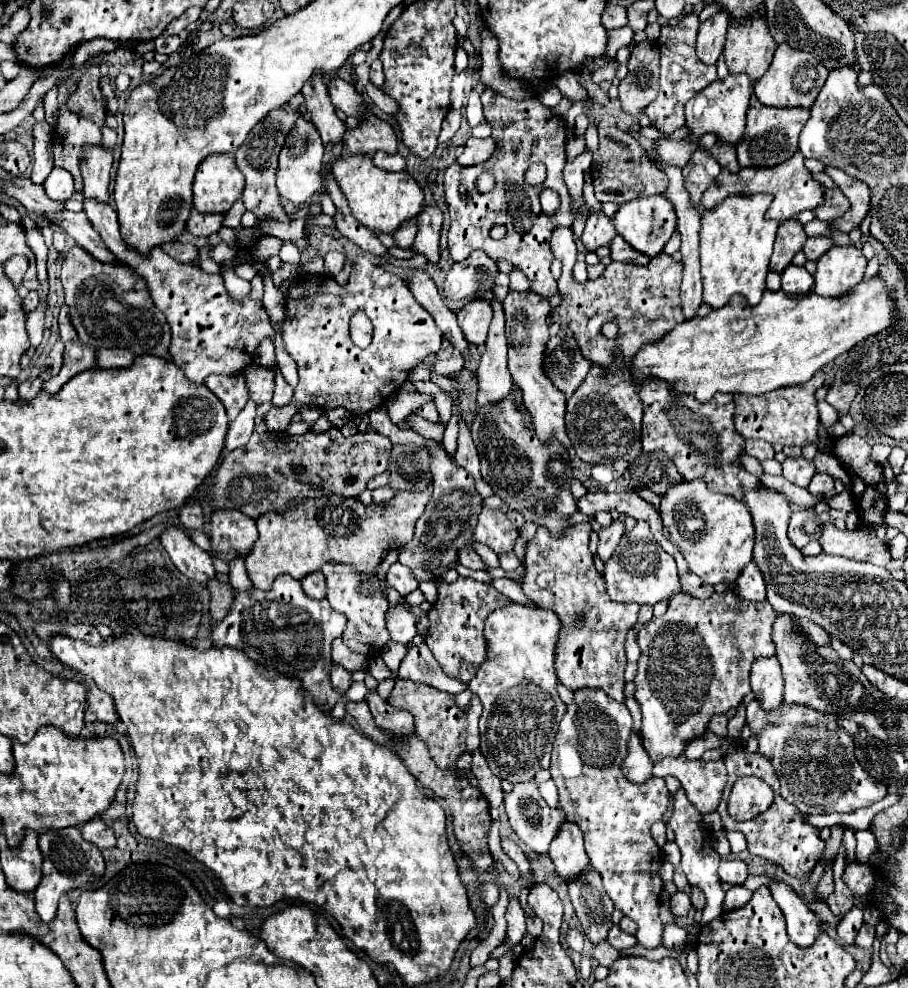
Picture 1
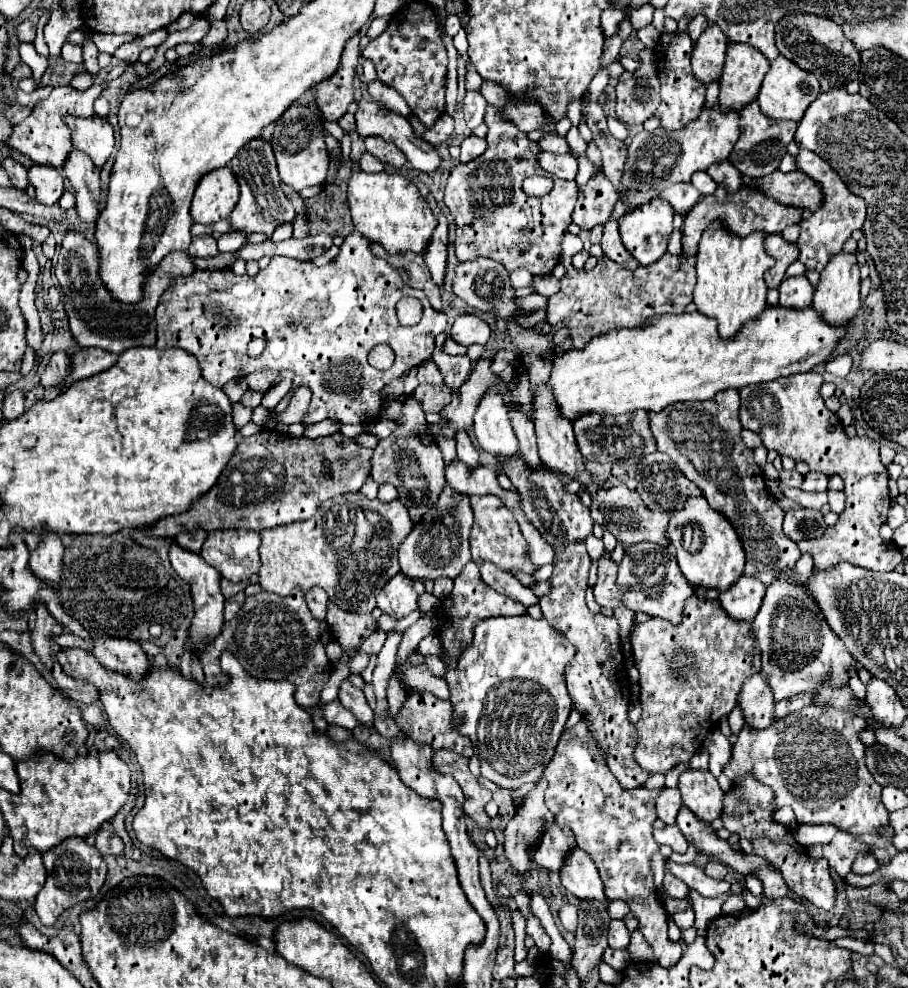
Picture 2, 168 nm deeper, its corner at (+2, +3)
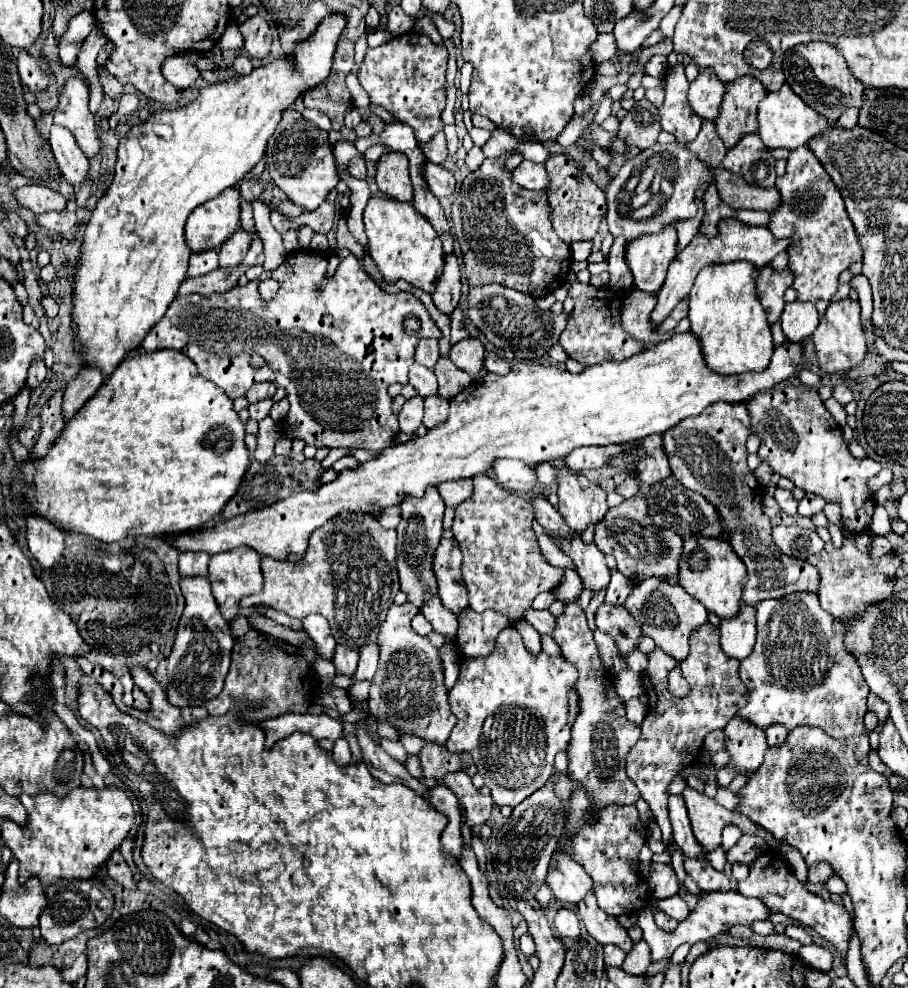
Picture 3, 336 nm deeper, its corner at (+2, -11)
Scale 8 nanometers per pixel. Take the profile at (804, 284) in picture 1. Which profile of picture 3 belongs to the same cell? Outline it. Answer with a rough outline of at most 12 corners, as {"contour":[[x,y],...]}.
{"contour":[[794,300],[780,322],[790,342],[812,336],[820,320],[814,304]]}

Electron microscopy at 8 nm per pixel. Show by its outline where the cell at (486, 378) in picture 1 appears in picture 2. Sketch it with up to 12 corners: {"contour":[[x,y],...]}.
{"contour":[[490,390],[476,410],[474,434],[492,456],[520,454],[502,396]]}

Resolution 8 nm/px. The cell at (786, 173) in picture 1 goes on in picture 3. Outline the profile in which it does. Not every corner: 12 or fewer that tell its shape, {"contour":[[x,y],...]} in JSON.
{"contour":[[736,218],[702,232],[676,256],[650,324],[690,294],[706,264],[748,260],[756,268],[790,246]]}

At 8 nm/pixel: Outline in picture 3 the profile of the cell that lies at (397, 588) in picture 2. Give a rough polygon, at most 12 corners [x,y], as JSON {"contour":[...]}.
{"contour":[[388,608],[368,708],[446,742],[456,724],[438,648]]}

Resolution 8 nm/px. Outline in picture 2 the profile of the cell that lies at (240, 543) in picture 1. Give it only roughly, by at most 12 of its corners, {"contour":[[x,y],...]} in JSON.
{"contour":[[208,534],[202,558],[230,582],[260,568],[260,534]]}

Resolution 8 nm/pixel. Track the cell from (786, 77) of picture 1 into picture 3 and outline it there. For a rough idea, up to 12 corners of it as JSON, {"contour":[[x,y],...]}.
{"contour":[[786,82],[758,106],[768,148],[794,150],[828,128]]}

